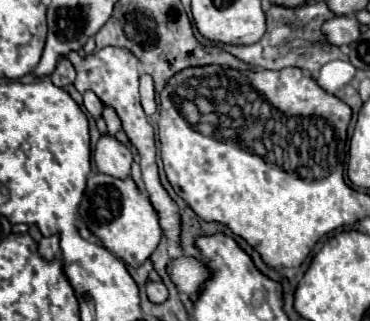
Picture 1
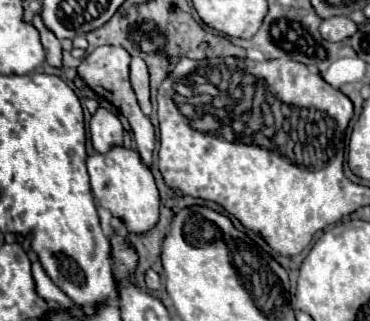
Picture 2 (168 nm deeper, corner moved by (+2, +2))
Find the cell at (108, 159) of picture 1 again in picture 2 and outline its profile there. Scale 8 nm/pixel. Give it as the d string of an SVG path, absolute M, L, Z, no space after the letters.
M97 109L91 119L91 143L97 153L107 153L111 147L123 145L121 121L107 109Z

